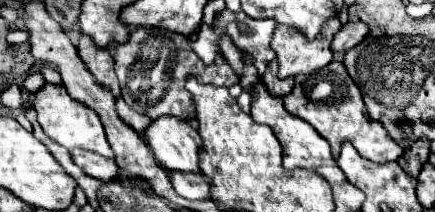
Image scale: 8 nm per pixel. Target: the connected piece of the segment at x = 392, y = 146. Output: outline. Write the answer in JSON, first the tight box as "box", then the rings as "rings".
{"box":[283,60,403,164],"rings":[[[337,60],[327,64],[323,70],[317,70],[315,74],[299,76],[297,86],[283,100],[291,114],[309,122],[331,144],[333,158],[339,156],[339,148],[345,140],[349,140],[363,158],[379,164],[397,160],[399,154],[403,154],[403,148],[387,134],[383,124],[369,118],[357,84],[351,80],[345,66]]]}

